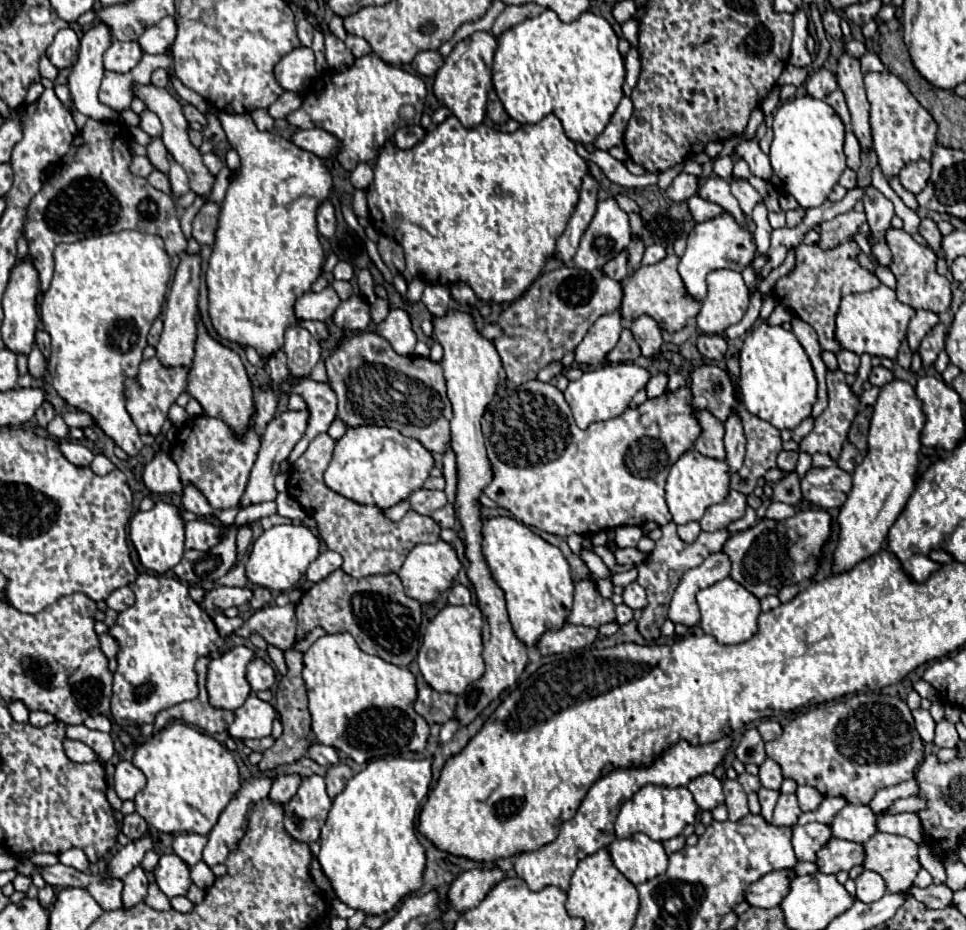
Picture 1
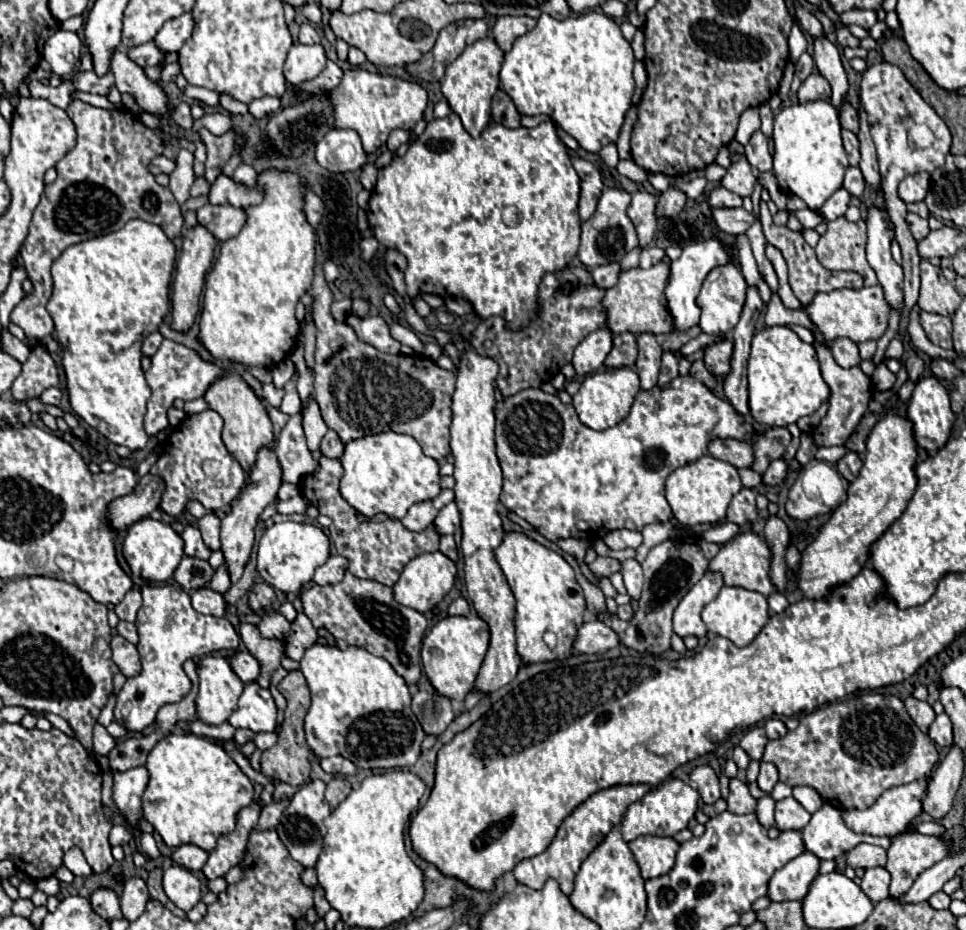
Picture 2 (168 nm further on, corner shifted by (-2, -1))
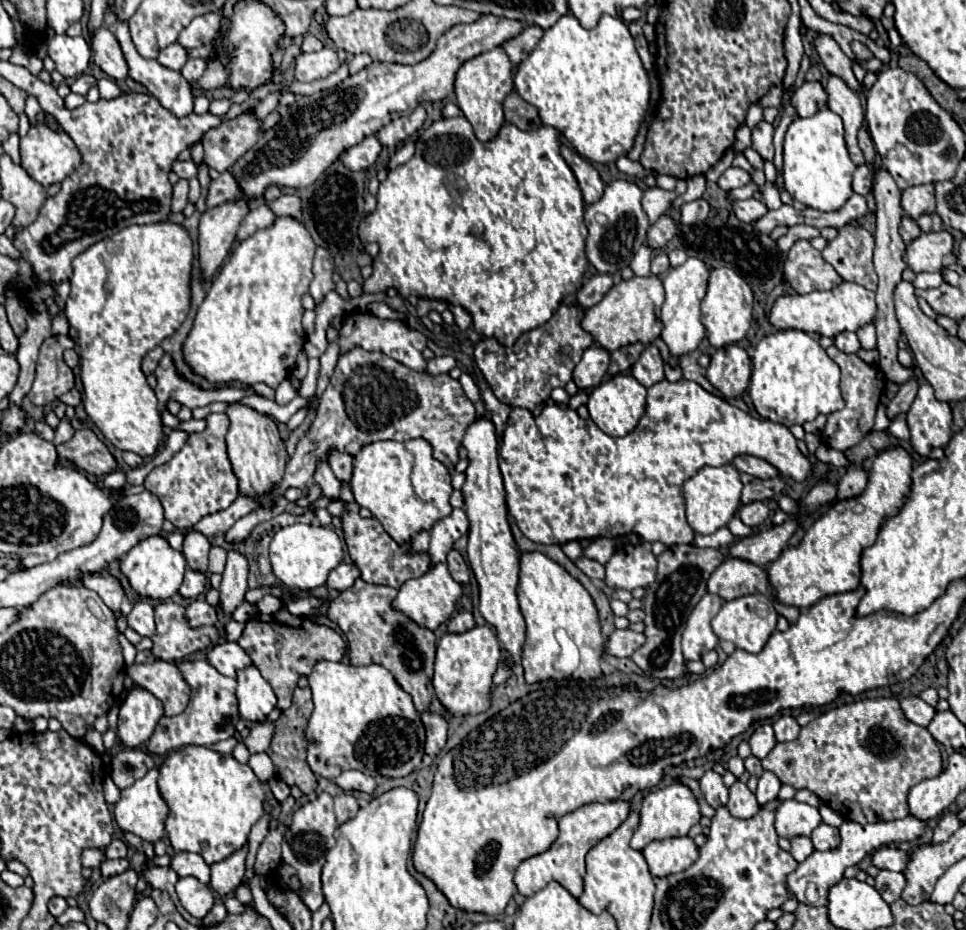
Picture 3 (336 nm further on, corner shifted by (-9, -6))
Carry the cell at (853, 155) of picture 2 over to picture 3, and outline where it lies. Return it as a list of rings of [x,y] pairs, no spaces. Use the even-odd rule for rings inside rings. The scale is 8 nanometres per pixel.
[[[830,77],[828,85],[826,85],[826,93],[828,93],[828,107],[838,113],[844,121],[844,129],[846,129],[846,145],[850,151],[850,159],[856,165],[864,163],[864,155],[858,147],[858,131],[864,123],[864,109],[862,109],[862,101],[860,97],[850,91],[846,87],[846,83],[838,77]]]

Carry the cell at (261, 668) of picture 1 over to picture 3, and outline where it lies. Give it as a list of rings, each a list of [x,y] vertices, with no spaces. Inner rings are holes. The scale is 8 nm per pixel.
[[[218,643],[206,651],[206,661],[226,677],[236,677],[236,669],[252,665],[250,657],[238,643]]]

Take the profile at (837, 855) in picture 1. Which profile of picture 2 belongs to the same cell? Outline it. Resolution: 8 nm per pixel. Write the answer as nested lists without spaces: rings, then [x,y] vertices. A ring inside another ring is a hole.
[[[857,844],[851,848],[845,856],[847,866],[851,868],[873,868],[873,866],[885,866],[887,852],[881,846],[873,844]]]

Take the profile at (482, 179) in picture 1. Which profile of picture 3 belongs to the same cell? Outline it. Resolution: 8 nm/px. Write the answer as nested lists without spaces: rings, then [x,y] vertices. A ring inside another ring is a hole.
[[[464,115],[454,117],[454,119],[434,121],[418,137],[416,155],[408,163],[398,165],[394,171],[390,171],[386,181],[380,183],[376,201],[378,201],[376,209],[368,213],[364,221],[360,221],[360,229],[358,229],[362,243],[376,241],[380,248],[378,256],[373,260],[373,273],[363,283],[365,293],[378,293],[378,291],[386,291],[388,287],[396,287],[402,297],[416,295],[416,297],[446,301],[452,305],[462,305],[474,317],[476,333],[480,333],[482,337],[494,337],[502,345],[514,345],[514,341],[522,333],[544,325],[554,315],[554,311],[560,307],[560,303],[582,287],[580,279],[584,277],[584,271],[588,265],[586,253],[584,253],[584,241],[588,235],[588,229],[582,217],[584,199],[582,199],[574,173],[570,171],[570,167],[566,165],[566,161],[562,159],[558,151],[558,133],[552,127],[540,127],[536,131],[520,131],[516,125],[504,123],[500,133],[492,141],[482,143],[474,137],[472,125]]]

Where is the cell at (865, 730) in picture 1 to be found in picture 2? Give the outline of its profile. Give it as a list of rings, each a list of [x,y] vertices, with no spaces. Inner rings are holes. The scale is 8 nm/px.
[[[869,692],[805,714],[795,730],[789,730],[779,740],[769,740],[769,744],[765,746],[763,760],[773,762],[777,766],[781,782],[789,786],[815,788],[825,802],[841,810],[847,810],[847,808],[867,808],[885,790],[931,776],[935,764],[939,762],[939,754],[931,738],[915,726],[901,698]]]

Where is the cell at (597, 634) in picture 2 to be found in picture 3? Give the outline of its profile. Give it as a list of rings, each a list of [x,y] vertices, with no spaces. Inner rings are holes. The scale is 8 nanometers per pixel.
[[[616,629],[610,639],[608,639],[608,653],[614,657],[632,657],[632,653],[636,649],[640,649],[644,645],[644,635],[636,633],[632,629]]]

